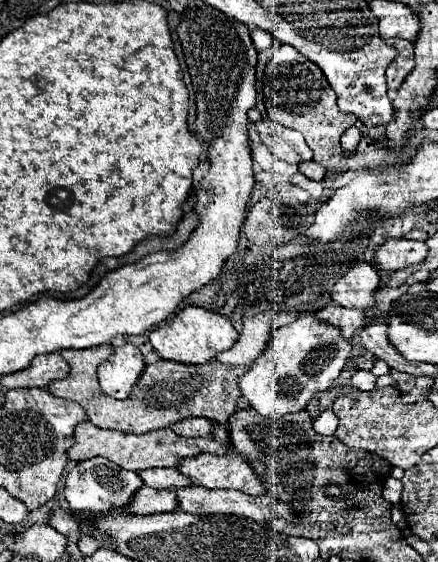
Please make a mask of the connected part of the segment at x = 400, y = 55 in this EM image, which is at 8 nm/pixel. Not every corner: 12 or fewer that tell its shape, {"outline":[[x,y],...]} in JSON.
{"outline":[[389,39],[397,57],[387,67],[387,87],[395,93],[415,67],[413,43]]}

